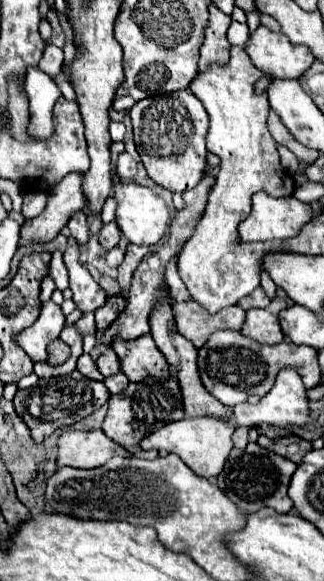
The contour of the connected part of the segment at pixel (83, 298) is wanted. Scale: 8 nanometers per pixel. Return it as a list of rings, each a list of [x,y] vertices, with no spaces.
[[[68,237],[68,245],[64,251],[64,263],[70,275],[70,289],[74,293],[74,303],[80,311],[96,311],[106,303],[104,289],[92,279],[90,271],[80,263],[80,251],[74,237]]]

